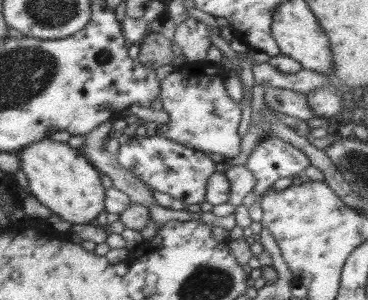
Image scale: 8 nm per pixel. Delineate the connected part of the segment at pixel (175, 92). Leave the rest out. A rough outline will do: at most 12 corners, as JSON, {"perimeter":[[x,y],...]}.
{"perimeter":[[218,63],[160,81],[157,135],[234,159],[242,113]]}

